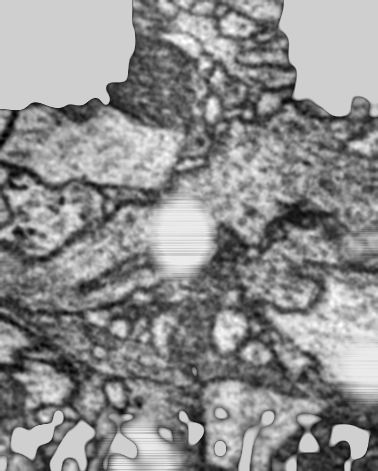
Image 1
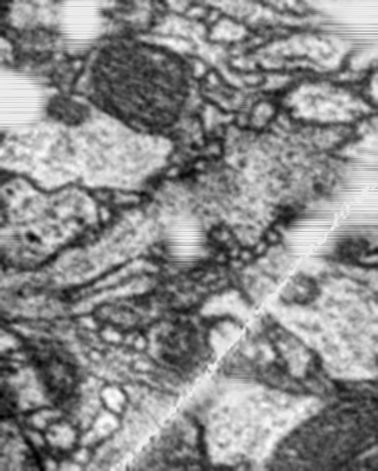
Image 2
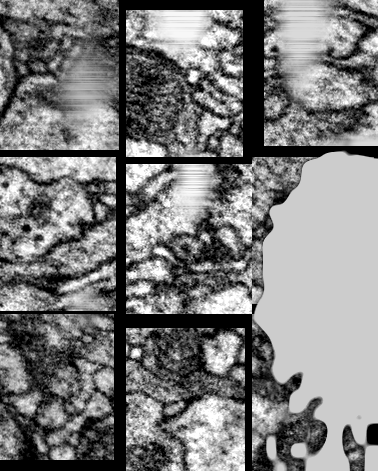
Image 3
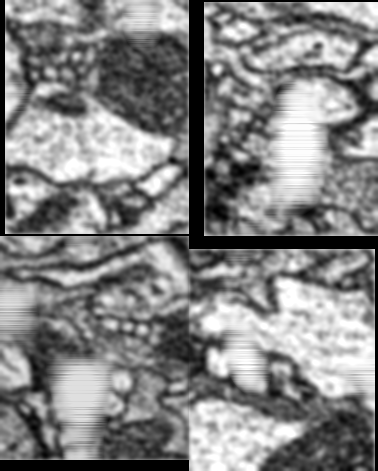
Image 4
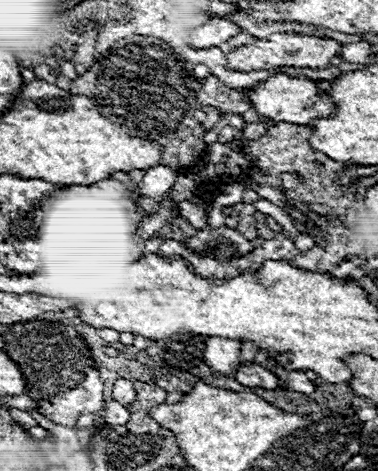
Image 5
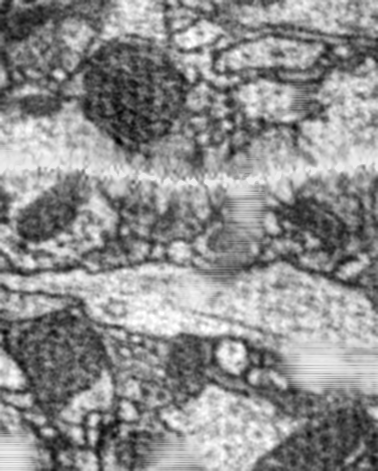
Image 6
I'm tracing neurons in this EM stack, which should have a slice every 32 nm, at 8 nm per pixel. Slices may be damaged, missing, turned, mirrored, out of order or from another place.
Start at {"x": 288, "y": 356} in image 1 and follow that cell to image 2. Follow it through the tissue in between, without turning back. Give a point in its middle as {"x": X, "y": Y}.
{"x": 298, "y": 361}

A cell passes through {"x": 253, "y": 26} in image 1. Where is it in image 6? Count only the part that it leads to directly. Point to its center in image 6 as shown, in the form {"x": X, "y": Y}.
{"x": 203, "y": 33}

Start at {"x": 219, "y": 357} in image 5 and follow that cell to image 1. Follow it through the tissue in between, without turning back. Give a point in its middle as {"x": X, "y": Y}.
{"x": 230, "y": 327}

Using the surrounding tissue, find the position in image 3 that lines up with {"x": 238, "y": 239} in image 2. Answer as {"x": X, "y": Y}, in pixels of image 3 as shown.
{"x": 242, "y": 241}

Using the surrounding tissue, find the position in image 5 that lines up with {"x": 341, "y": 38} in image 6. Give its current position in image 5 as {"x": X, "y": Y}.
{"x": 351, "y": 37}

